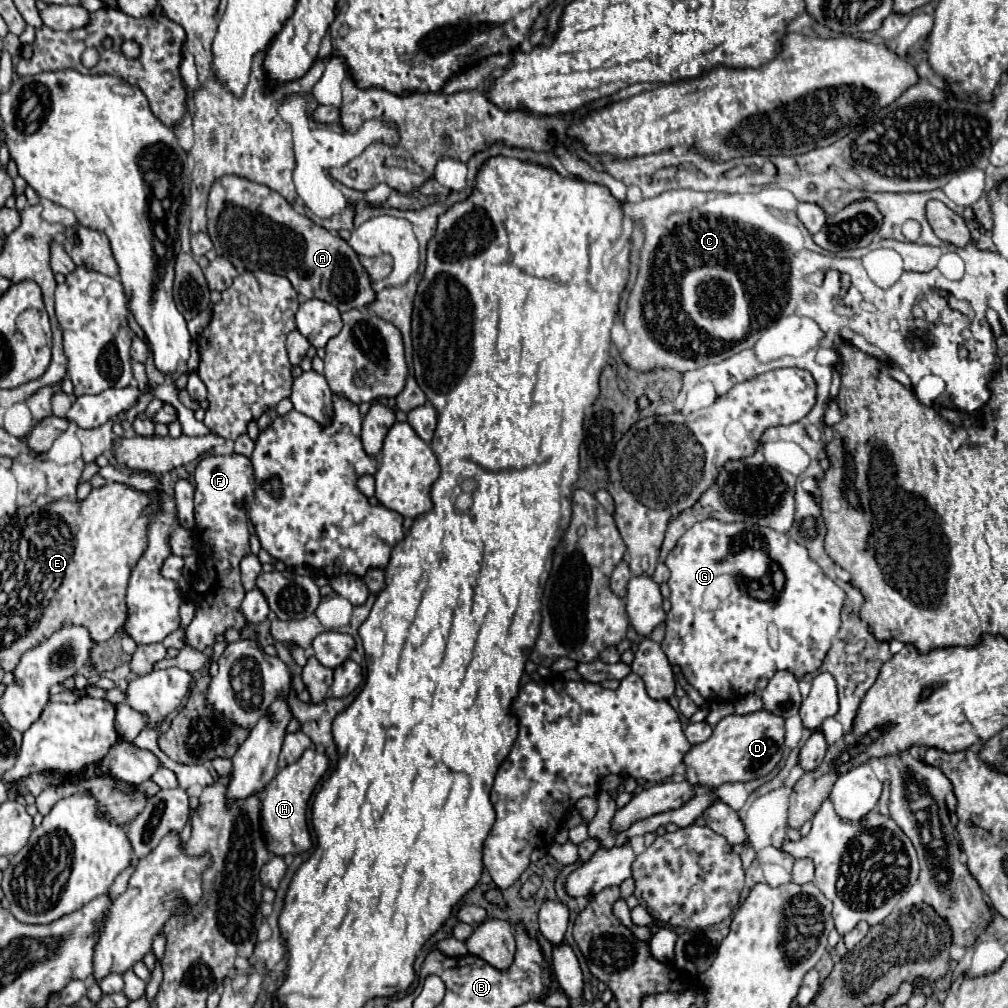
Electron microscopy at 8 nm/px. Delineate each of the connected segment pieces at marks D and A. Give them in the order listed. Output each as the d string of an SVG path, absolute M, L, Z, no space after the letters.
M757 710L745 716L725 716L715 728L709 740L691 746L685 756L685 778L697 786L719 786L723 782L749 782L753 778L769 774L783 756L785 720L767 710Z
M223 176L213 184L209 194L209 206L207 206L207 234L213 242L213 250L217 256L227 258L237 272L247 270L263 270L273 272L279 276L289 278L293 288L299 292L301 298L319 298L339 308L339 312L347 312L351 308L365 308L369 302L375 300L375 292L371 288L369 274L359 264L359 256L353 252L353 248L339 236L333 236L323 226L315 224L311 218L301 216L293 210L293 206L283 198L277 196L271 188L263 184L255 184L251 180L239 178L239 176Z

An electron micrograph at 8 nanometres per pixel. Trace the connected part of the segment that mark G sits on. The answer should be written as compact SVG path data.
M701 520L697 524L693 524L681 538L679 542L675 544L675 548L669 552L667 560L665 560L671 576L667 580L669 588L671 588L671 610L667 612L667 626L665 626L665 638L661 642L661 648L663 652L667 654L667 660L669 664L673 666L679 666L683 678L709 702L717 702L717 700L729 700L729 702L735 702L747 694L759 694L765 684L773 678L773 674L777 670L785 670L789 668L797 678L803 678L803 674L807 672L815 672L819 666L821 666L821 660L825 658L825 652L829 650L829 644L833 640L833 636L837 634L839 626L841 626L841 618L839 618L839 612L841 612L841 606L843 606L843 600L845 600L845 592L829 578L825 576L825 572L819 568L817 562L813 562L807 554L807 550L803 546L799 546L795 540L787 538L785 534L781 532L775 532L771 528L763 528L763 526L757 526L757 524L751 524L751 522L733 522L733 524L727 524L727 522L721 522L721 520Z

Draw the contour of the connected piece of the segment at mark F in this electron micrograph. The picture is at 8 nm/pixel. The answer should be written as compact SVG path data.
M237 452L229 456L209 454L201 458L195 468L195 528L199 542L207 544L209 548L209 554L203 554L201 558L205 574L195 576L193 586L185 594L187 600L195 602L195 618L185 630L185 642L195 650L213 646L217 636L223 636L229 628L241 632L247 626L241 612L245 590L239 576L239 562L249 554L247 506L253 500L255 484L257 478L251 460Z

